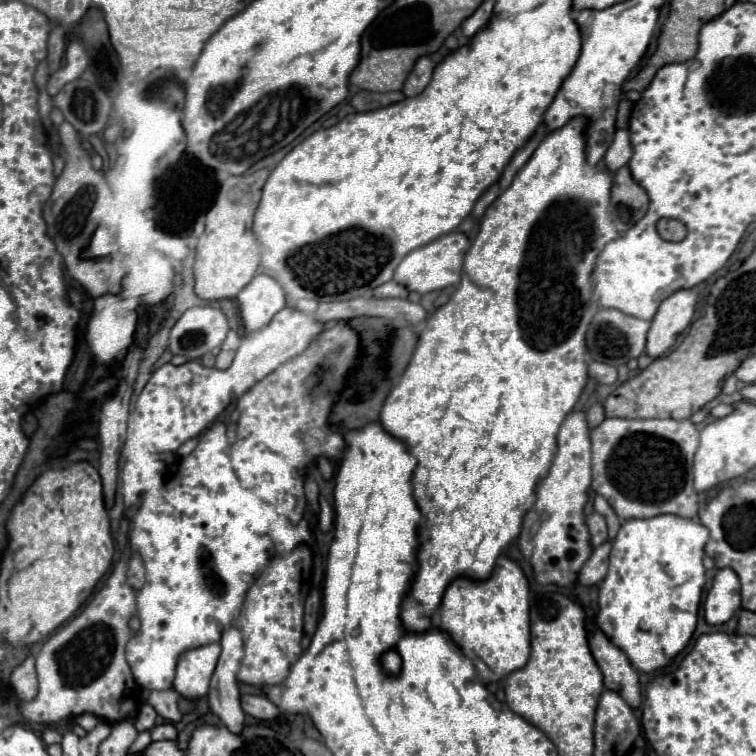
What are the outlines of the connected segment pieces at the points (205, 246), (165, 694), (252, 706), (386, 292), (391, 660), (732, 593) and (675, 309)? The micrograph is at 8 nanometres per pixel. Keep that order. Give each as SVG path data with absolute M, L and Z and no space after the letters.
M262 168L254 174L246 176L230 176L218 200L206 214L206 230L198 240L196 262L194 262L194 278L196 278L196 294L204 300L220 300L220 298L236 298L236 294L254 278L260 264L260 244L252 234L252 218L256 206L260 202L262 186L270 174L270 168Z
M170 688L170 690L162 690L162 692L152 692L146 700L156 712L158 716L162 716L166 722L170 724L178 724L182 720L182 714L178 710L178 694Z
M244 694L242 696L242 710L246 714L250 714L256 720L266 720L266 722L276 722L280 720L280 710L276 704L272 704L268 698L264 696L252 696L252 694Z
M390 280L390 282L382 284L382 286L378 286L378 288L374 290L374 296L376 296L376 298L406 298L408 292L406 292L404 286L400 286L400 284L396 284L394 280Z
M392 650L382 656L382 666L384 666L390 674L396 674L396 672L400 670L400 664L402 664L402 662L400 662L400 656L398 656L396 652L392 652Z
M730 568L716 572L714 584L704 600L704 618L710 626L720 626L728 622L734 612L740 610L740 582Z
M682 288L660 304L648 332L646 354L650 354L652 358L658 358L672 348L678 334L682 334L692 324L696 298L698 294L694 290Z

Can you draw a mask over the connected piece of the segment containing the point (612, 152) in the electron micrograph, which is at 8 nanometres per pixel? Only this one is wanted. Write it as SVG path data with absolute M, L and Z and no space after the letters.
M618 130L614 136L612 146L604 154L604 162L608 170L616 172L620 166L626 166L632 158L632 144L630 144L630 134L628 130Z

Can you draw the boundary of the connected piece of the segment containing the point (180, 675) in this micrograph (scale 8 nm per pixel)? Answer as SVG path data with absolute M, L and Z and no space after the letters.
M208 644L188 650L180 656L172 688L186 700L198 700L208 694L212 670L220 658L220 644Z

